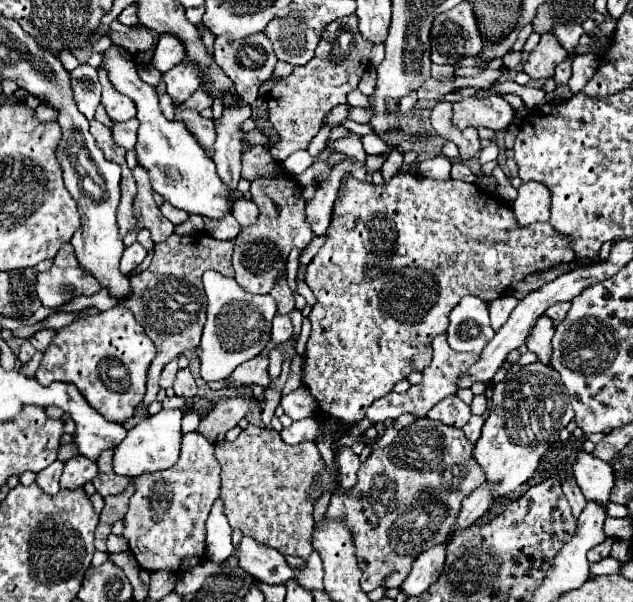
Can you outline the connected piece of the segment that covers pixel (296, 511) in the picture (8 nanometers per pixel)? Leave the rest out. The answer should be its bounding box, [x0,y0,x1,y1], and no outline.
[214,425,322,559]

